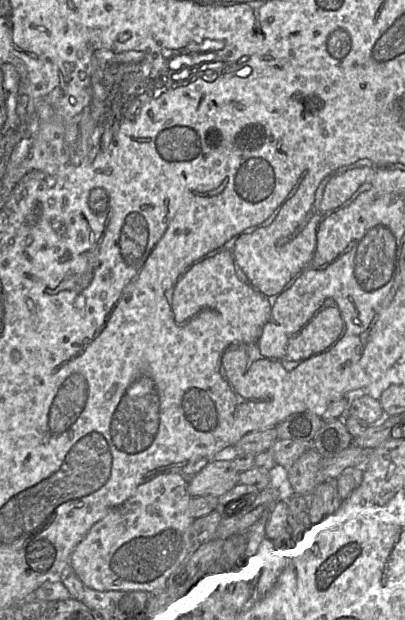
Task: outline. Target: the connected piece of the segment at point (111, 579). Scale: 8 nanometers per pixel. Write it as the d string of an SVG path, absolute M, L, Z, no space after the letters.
M182 474L159 475L95 523L70 557L70 565L83 586L104 593L141 591L151 595L171 586L200 546L187 488L188 479Z

